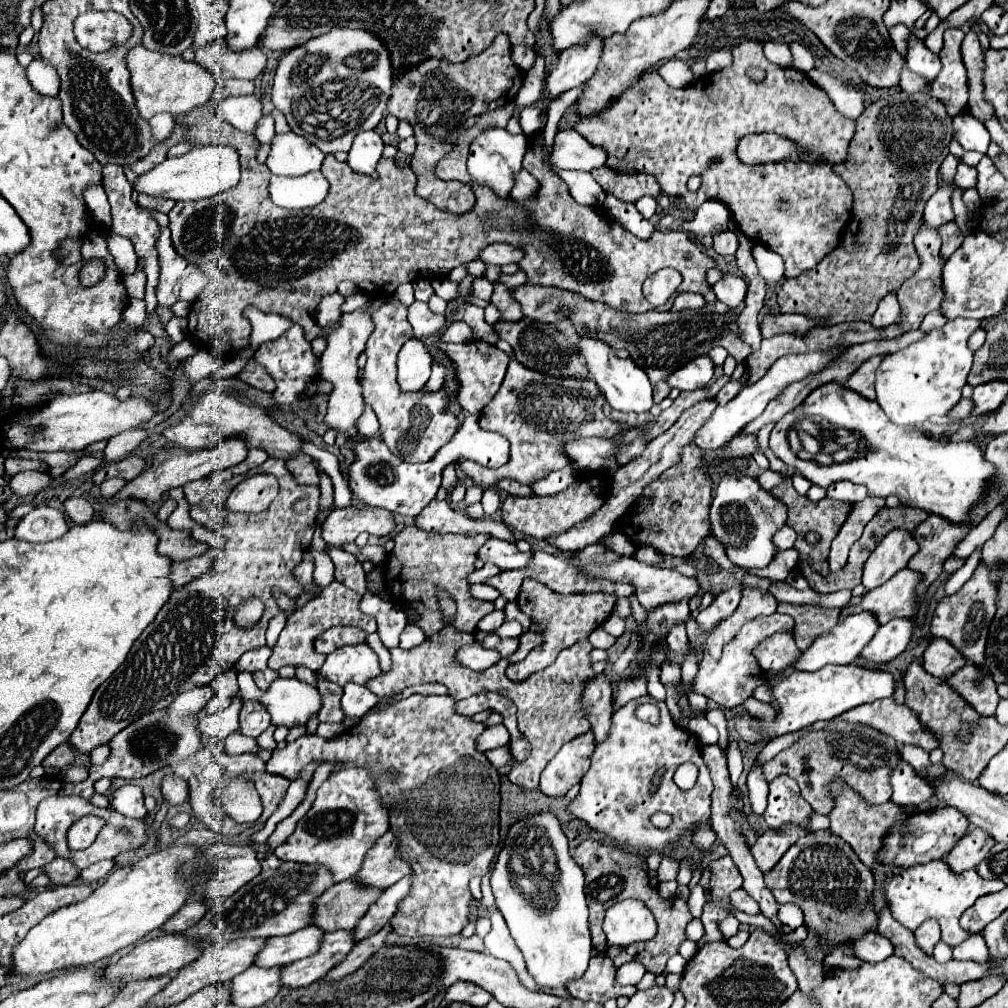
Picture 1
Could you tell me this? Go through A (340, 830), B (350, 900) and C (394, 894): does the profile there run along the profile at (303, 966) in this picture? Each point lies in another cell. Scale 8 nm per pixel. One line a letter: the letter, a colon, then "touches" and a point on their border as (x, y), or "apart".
A: apart
B: touches (337, 930)
C: touches (354, 935)

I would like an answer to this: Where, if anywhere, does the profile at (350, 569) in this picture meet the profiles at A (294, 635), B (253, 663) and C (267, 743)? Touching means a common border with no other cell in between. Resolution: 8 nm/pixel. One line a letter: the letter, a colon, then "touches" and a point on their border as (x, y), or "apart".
A: touches (348, 587)
B: apart
C: apart

